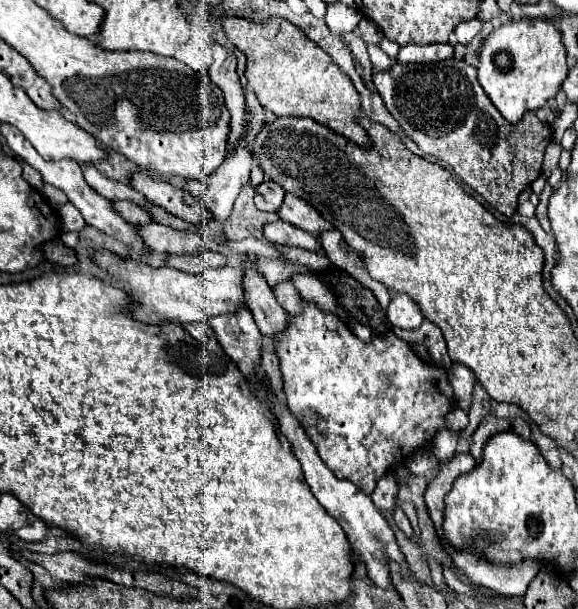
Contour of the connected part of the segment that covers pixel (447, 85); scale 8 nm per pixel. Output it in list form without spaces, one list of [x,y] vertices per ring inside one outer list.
[[[456,58],[426,66],[396,64],[388,72],[374,72],[374,84],[388,112],[394,114],[394,120],[400,124],[406,136],[410,136],[426,156],[432,156],[440,160],[444,166],[448,166],[502,216],[510,218],[516,212],[518,196],[542,174],[544,150],[552,138],[552,128],[548,124],[540,122],[534,112],[524,114],[524,118],[518,124],[506,122],[478,84],[476,68]]]

